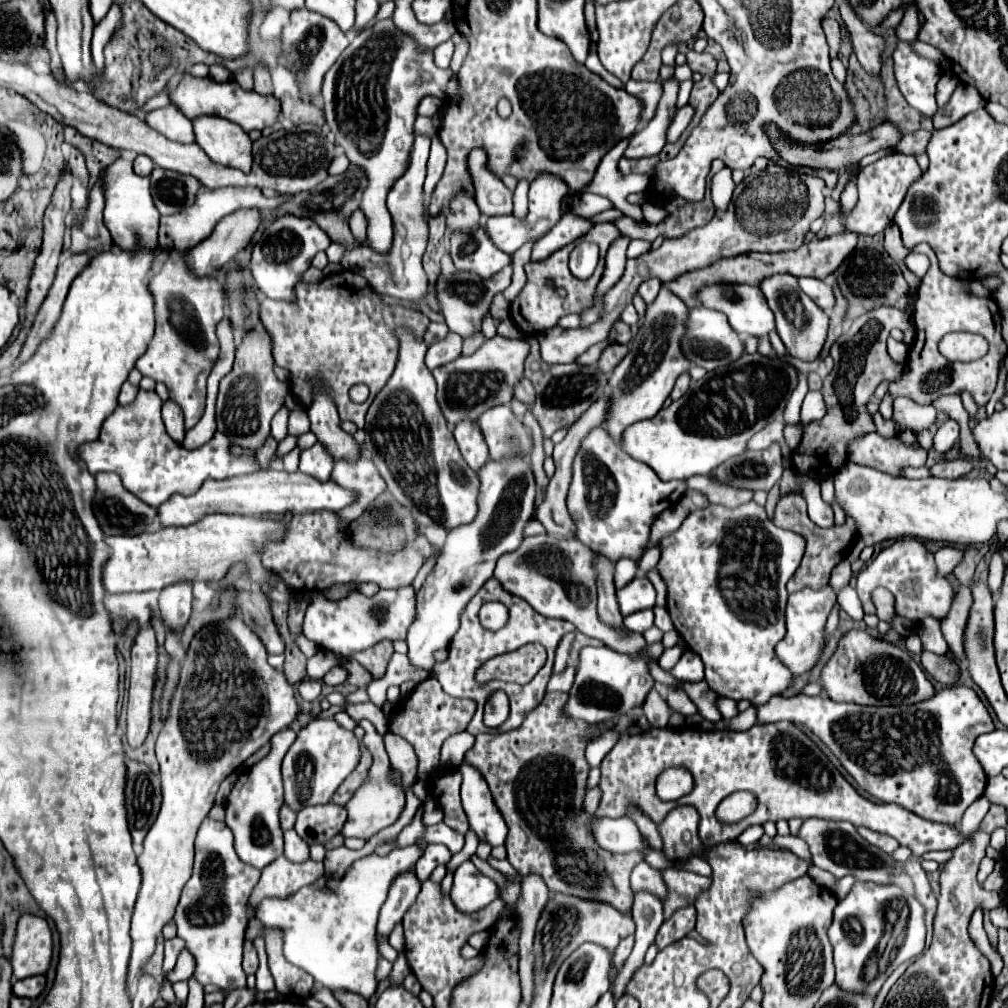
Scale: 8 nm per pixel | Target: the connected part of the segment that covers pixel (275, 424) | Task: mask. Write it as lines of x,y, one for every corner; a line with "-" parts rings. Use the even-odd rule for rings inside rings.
282,406
282,408
280,408
280,412
278,412
278,414
274,416
274,420
272,420
272,436
274,436
276,440
282,440
282,438
286,438
288,414
290,414
290,410
288,410
286,406

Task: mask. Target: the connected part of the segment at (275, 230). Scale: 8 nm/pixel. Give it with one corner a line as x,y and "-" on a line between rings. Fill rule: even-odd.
278,216
278,220
272,220
258,232
258,240
252,248
252,260
250,270
256,280
256,286
274,300
294,300
292,288
296,282
300,282
302,274
310,266
312,258
330,246
330,238
314,220
306,220
300,216

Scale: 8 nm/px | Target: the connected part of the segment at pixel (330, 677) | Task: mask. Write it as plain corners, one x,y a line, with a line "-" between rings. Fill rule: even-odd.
342,666
332,668
332,670
324,676
324,682
326,682
328,686
336,686
336,684
342,684
342,682
346,682
346,680
348,680
348,670
342,668

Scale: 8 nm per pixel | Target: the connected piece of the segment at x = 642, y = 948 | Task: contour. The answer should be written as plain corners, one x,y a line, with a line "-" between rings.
636,892
634,906
632,906
632,918
636,922
636,944
634,944
630,958
624,962
624,966
616,974
616,980
612,986
612,994
616,1000
626,992
626,984
630,982
634,972
642,966
646,950
654,942
658,928
664,922
660,900
648,892

